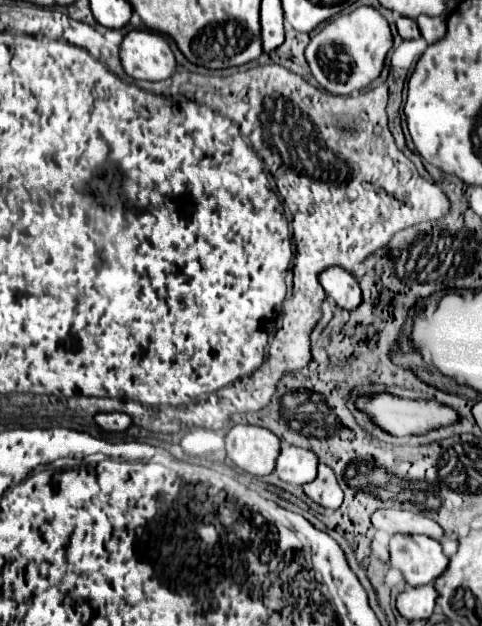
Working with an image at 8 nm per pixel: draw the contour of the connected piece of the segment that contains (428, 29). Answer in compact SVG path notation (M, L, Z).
M421 16L421 18L417 18L417 24L419 24L421 36L427 40L427 44L437 42L439 38L443 38L443 36L445 36L445 30L447 30L445 18L429 18L429 16Z

